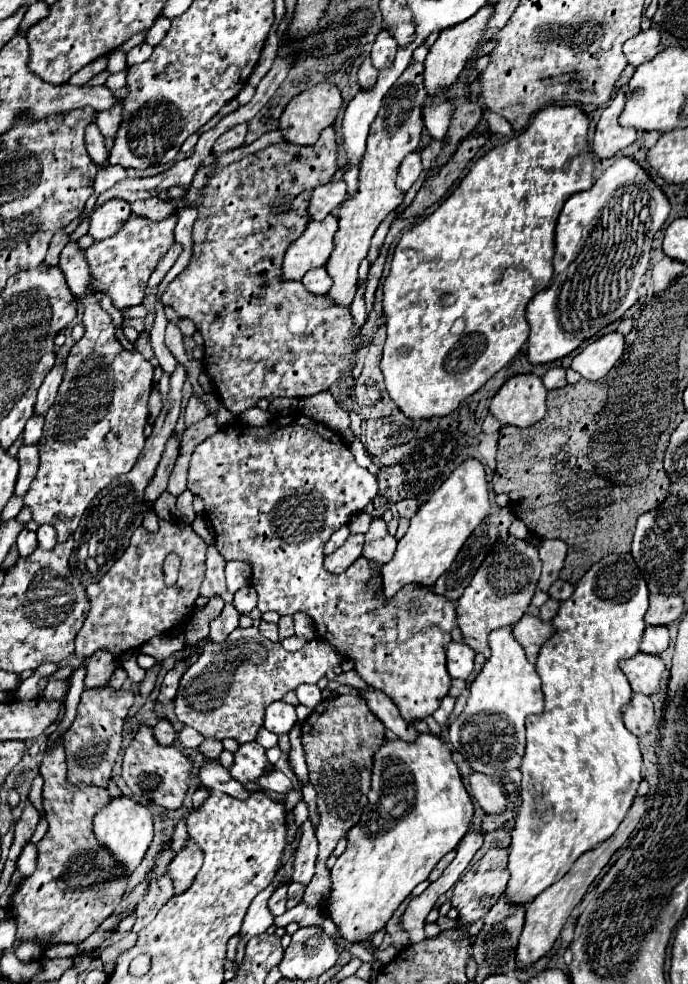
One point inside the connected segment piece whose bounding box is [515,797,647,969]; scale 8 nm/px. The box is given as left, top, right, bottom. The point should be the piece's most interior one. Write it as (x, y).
(545, 917)

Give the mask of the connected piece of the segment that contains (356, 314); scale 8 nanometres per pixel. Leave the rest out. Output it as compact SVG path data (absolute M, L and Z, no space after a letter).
M361 285L357 289L357 297L355 297L355 305L351 307L351 315L353 315L353 323L355 323L355 329L361 329L367 321L367 309L365 309L365 301L363 301L363 291L365 291L365 285Z

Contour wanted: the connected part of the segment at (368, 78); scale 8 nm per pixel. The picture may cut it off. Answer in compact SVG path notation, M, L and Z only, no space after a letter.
M367 57L367 59L363 61L363 65L359 67L359 85L361 85L361 89L363 89L363 91L371 89L371 87L377 83L377 77L379 77L379 71L371 65L371 59Z

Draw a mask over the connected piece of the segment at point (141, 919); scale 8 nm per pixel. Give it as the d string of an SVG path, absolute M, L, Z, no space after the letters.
M165 839L161 843L159 853L155 855L155 865L153 865L155 869L151 873L147 893L141 897L141 901L135 907L135 917L137 917L137 921L133 925L135 933L141 931L147 923L151 923L153 917L157 915L157 911L175 895L173 881L167 875L167 865L173 861L173 857L175 857L175 851L171 847L171 839Z

